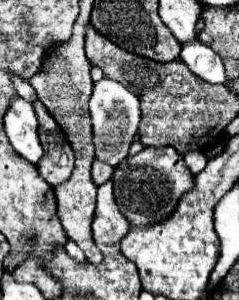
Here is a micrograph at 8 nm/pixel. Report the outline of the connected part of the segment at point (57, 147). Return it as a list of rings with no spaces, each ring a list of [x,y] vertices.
[[[33,101],[33,107],[39,119],[39,141],[45,149],[43,159],[39,159],[37,163],[37,169],[51,187],[57,187],[71,177],[75,159],[73,149],[45,105],[41,101]]]

